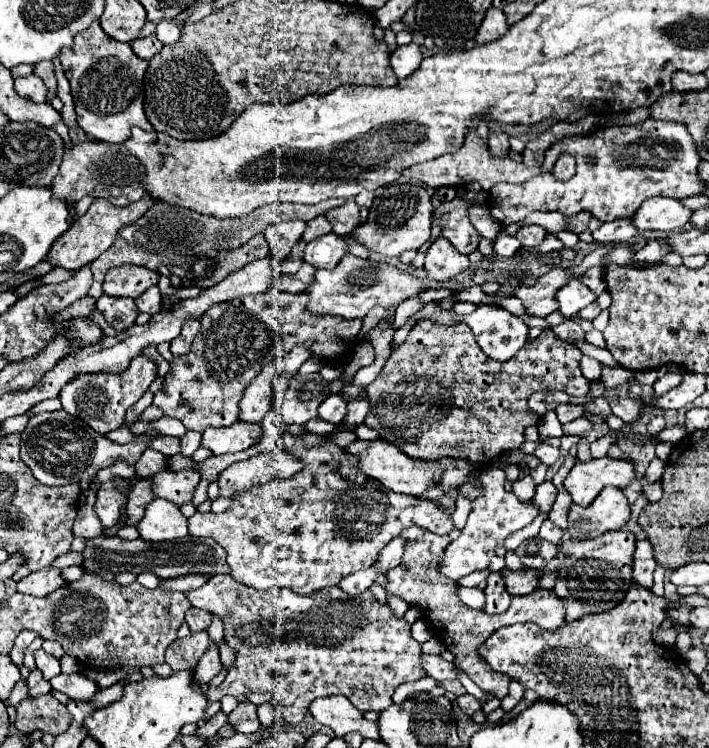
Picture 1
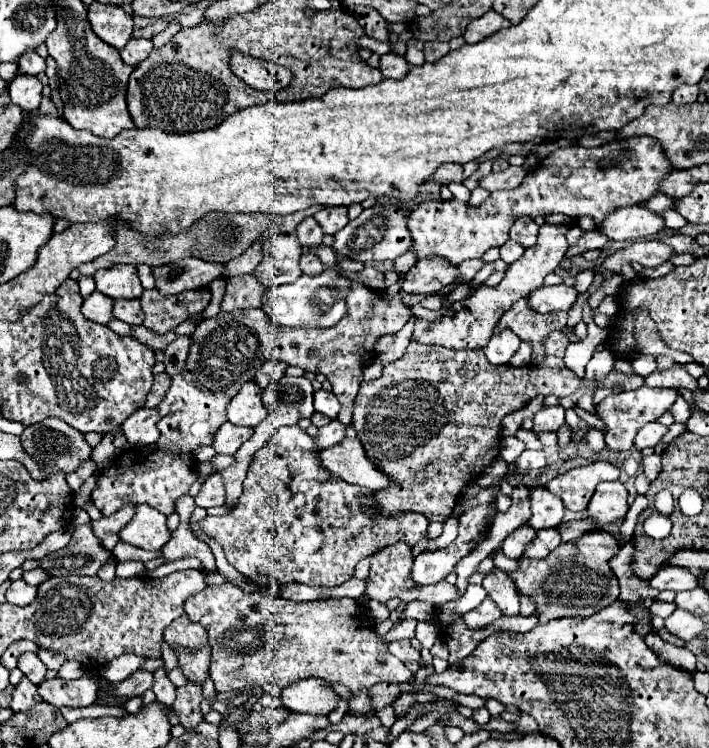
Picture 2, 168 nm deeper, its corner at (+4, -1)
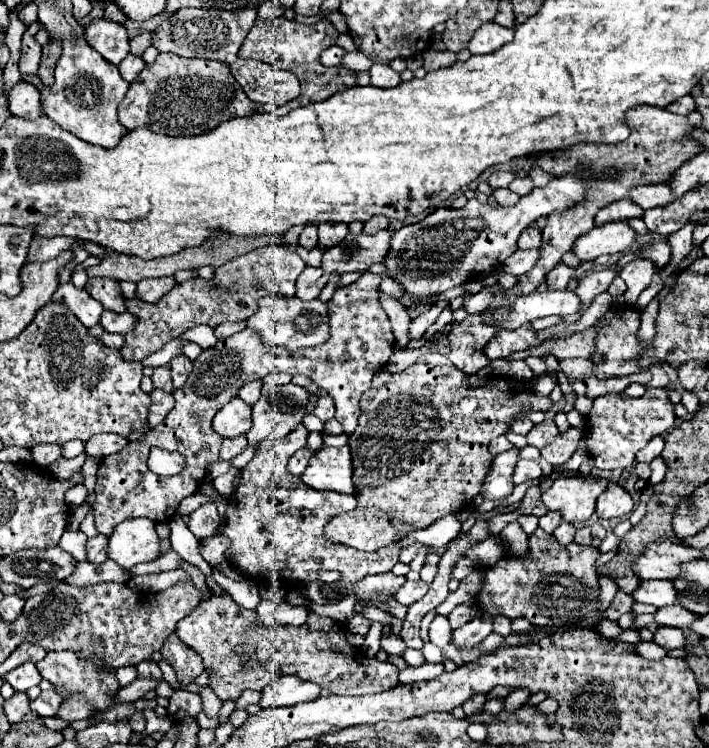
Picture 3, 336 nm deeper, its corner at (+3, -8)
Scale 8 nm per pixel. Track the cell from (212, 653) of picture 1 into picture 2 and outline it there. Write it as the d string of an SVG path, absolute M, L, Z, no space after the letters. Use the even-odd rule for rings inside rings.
M188 680L184 686L180 686L176 690L176 700L172 704L172 710L180 718L180 724L186 730L190 730L202 722L200 702L202 702L202 686L198 682Z

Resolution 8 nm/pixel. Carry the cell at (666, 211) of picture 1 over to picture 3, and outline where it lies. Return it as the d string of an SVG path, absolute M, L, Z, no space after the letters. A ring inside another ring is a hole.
M613 221L601 227L593 227L589 233L581 235L571 251L581 263L595 261L599 255L615 255L627 251L635 243L635 231L627 221Z

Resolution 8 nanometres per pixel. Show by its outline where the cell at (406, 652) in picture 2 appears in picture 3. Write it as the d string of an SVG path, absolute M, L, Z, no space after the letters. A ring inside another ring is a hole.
M389 633L389 635L381 637L381 649L387 651L387 653L393 653L393 655L401 655L401 651L405 649L405 643L399 635Z

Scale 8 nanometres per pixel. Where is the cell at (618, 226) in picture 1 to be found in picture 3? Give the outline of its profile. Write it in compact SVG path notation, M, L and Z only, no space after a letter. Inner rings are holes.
M563 263L555 265L555 267L547 273L547 277L545 277L547 289L549 289L549 291L563 291L563 289L567 289L567 283L569 283L569 279L573 277L573 273L575 273L575 269L571 269L571 267L563 265Z

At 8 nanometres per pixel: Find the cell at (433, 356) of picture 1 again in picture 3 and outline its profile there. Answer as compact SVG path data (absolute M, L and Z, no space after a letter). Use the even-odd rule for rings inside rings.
M415 363L411 365L409 369L405 369L403 373L395 373L393 375L393 381L387 383L385 387L381 389L369 389L367 393L363 393L361 397L361 417L359 417L359 425L355 429L355 433L349 435L349 447L351 447L351 463L353 463L353 481L355 481L355 493L357 493L357 507L353 511L347 511L347 513L339 513L335 515L325 533L327 533L327 539L329 541L335 541L339 545L349 545L349 547L355 547L359 551L377 551L381 547L387 547L395 541L399 541L401 537L405 537L407 533L415 531L415 529L427 529L431 523L435 523L437 519L449 515L449 513L459 513L463 509L469 507L469 503L473 501L475 495L479 495L479 489L483 485L483 477L487 477L487 469L491 469L491 461L493 457L489 455L487 447L489 443L507 433L509 427L511 427L511 421L515 415L527 415L525 413L525 407L531 407L531 409L537 409L537 411L547 411L553 403L549 397L541 397L541 395L535 395L535 393L529 393L527 389L527 383L525 381L517 381L517 379L505 379L505 377L497 377L497 379L487 379L485 385L481 387L465 387L465 383L469 381L469 375L461 373L455 365L447 363L447 365L439 365L439 367L427 367L423 363Z

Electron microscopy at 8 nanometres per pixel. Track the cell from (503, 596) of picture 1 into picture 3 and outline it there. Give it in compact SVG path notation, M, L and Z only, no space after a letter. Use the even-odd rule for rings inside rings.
M481 613L475 619L471 619L469 623L465 623L463 627L455 629L451 635L451 643L455 647L475 647L491 633L491 627L493 627L491 615Z

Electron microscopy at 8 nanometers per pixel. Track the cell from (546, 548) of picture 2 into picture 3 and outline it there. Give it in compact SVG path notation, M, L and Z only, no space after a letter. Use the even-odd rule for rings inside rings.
M561 523L557 529L555 529L555 537L557 537L557 541L561 543L561 545L569 545L571 541L573 541L573 537L575 537L575 531L577 531L577 527L575 525L569 525L569 523Z

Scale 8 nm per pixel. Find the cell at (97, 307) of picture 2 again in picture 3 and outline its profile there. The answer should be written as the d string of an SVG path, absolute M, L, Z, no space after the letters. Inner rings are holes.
M73 283L59 285L51 297L53 303L63 303L85 327L93 327L99 323L103 307L99 301L91 299L87 291L77 289Z

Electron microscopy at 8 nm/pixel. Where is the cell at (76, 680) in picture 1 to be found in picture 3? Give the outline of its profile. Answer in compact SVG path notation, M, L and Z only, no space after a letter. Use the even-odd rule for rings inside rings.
M43 691L35 701L31 701L31 711L39 717L55 717L61 707L61 695L55 691Z

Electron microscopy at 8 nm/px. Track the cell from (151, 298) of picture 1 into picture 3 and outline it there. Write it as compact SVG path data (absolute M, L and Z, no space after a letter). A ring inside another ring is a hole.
M103 311L103 317L99 319L103 331L107 333L129 333L133 329L133 325L137 325L137 319L131 313L111 313L111 311Z

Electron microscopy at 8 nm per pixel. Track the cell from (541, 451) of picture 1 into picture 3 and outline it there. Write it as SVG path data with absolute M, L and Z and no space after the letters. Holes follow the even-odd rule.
M521 459L515 467L515 473L513 473L513 483L519 485L519 483L525 483L529 479L537 479L541 477L541 469L537 465L537 461L527 461L527 459Z

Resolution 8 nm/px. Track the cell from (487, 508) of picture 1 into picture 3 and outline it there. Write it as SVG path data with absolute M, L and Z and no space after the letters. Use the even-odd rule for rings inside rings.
M421 579L419 581L405 581L405 585L395 593L395 601L399 601L401 605L411 605L411 603L419 601L427 591L429 591L429 587Z

